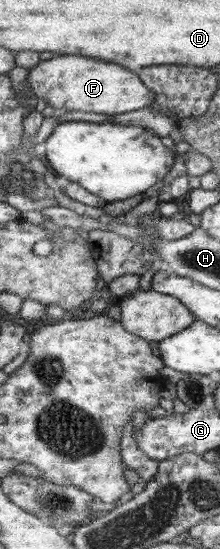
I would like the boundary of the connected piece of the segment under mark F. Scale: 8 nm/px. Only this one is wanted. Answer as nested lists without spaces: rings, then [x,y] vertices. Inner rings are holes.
[[[55,55],[56,59],[42,60],[29,70],[27,87],[38,99],[60,111],[92,111],[115,116],[150,107],[157,99],[140,74],[112,61],[96,61],[76,55]]]

